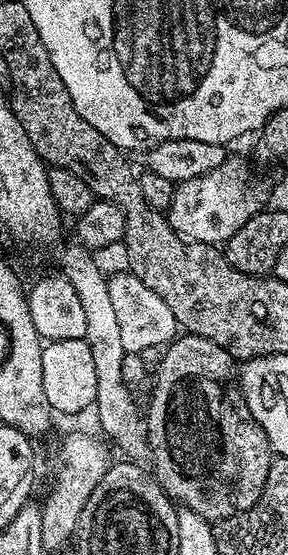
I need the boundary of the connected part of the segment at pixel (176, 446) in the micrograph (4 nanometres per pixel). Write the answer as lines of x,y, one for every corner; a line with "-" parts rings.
189,334
179,335
162,354
158,377
154,380
154,393
150,396
150,413
145,413
144,416
148,461
150,460
151,465
149,464
149,467
152,469
154,479
158,481
162,491
171,500
196,514
200,514
200,518
211,522
217,522
229,516
234,516
238,512
248,510
254,505
256,498
260,498
260,494
264,490
264,482
268,479
268,466
272,459
272,449
260,422
256,422
256,418
252,418
252,410
248,410
246,399
242,396
240,372
236,367
234,357
228,354
228,350
224,350
224,346
216,346
216,342
208,342
208,338
200,338

